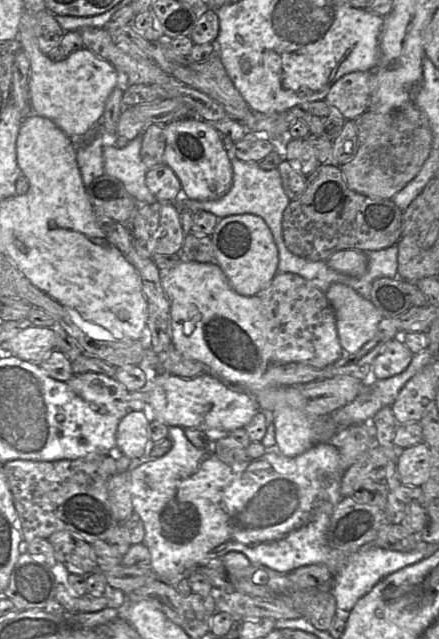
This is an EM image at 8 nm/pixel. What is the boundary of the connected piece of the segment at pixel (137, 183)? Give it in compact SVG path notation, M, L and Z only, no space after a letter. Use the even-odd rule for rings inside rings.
M143 133L131 140L123 149L104 146L104 172L118 179L138 204L157 202L146 185L148 169L141 159Z

